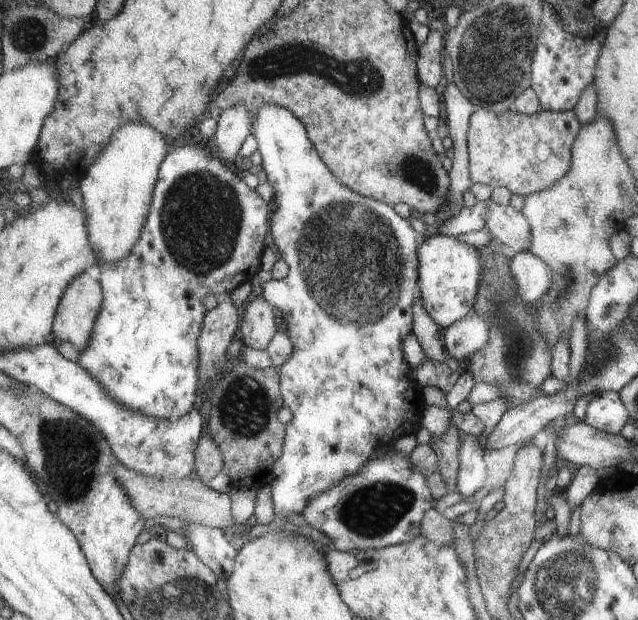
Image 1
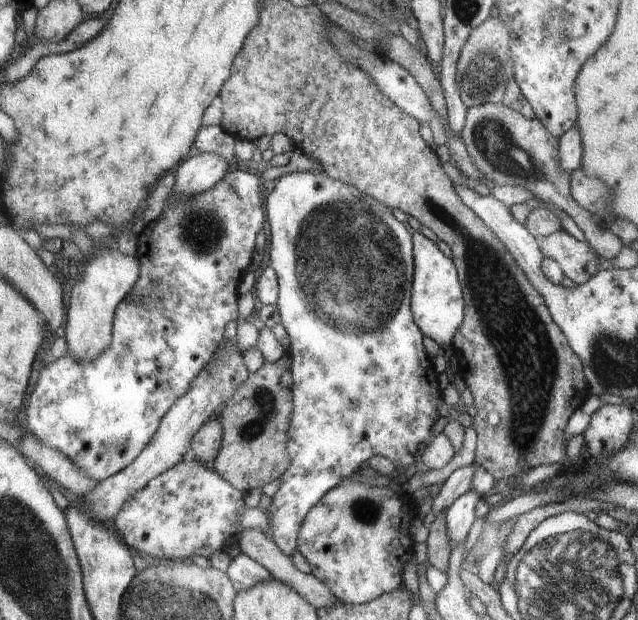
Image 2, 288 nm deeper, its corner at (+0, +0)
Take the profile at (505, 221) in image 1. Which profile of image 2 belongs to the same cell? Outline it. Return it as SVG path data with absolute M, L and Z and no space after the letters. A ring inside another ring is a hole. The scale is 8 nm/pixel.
M553 232L549 236L537 238L541 254L545 258L555 260L563 274L571 278L577 286L585 284L593 274L599 272L599 258L595 258L593 250L587 242L579 242L573 236L563 232Z

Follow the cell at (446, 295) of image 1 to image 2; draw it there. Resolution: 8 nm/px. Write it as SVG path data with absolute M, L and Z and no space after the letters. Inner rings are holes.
M415 232L415 260L417 260L417 274L415 274L415 294L413 294L413 310L417 316L417 324L439 344L453 346L457 332L465 324L467 316L467 300L465 300L465 286L461 282L461 272L453 258L447 258L441 248L431 242L421 232Z

